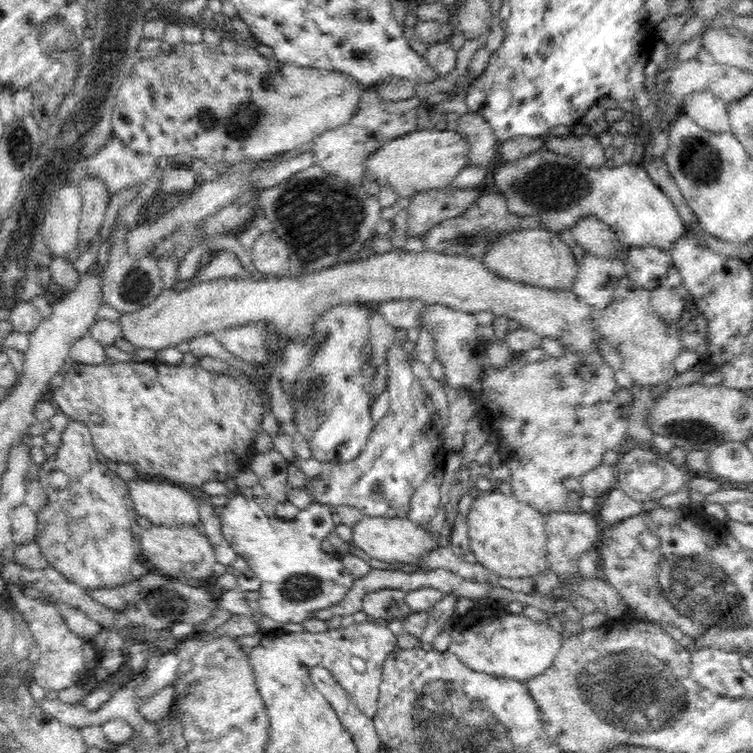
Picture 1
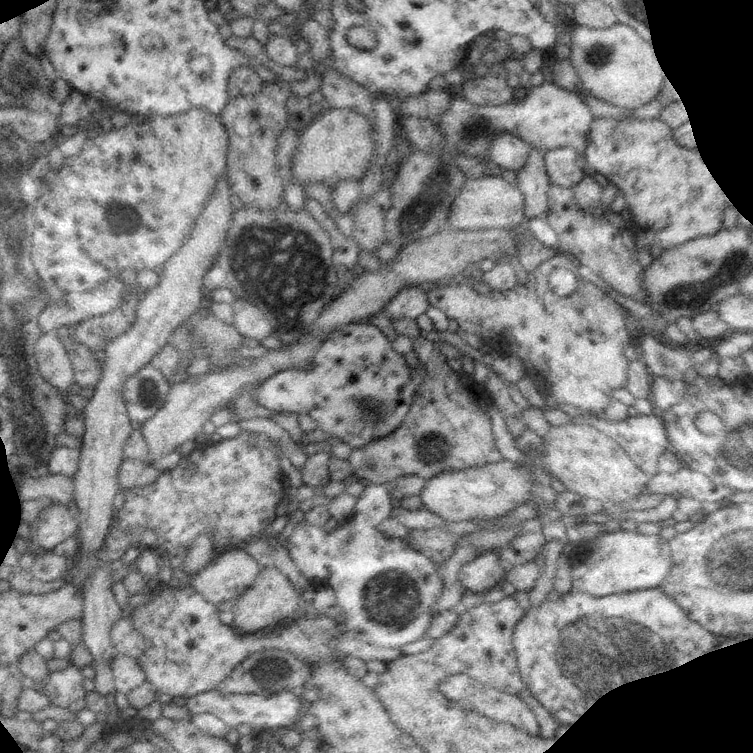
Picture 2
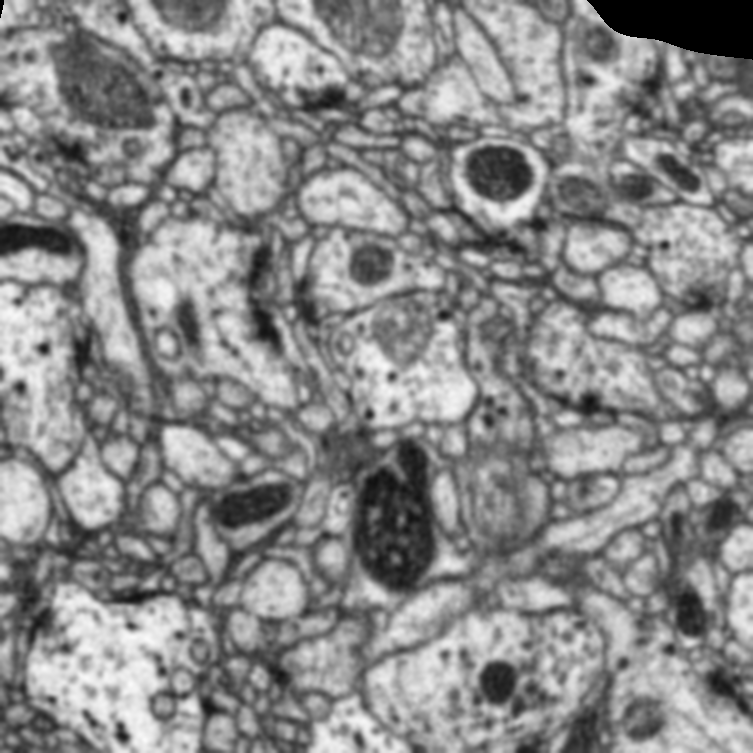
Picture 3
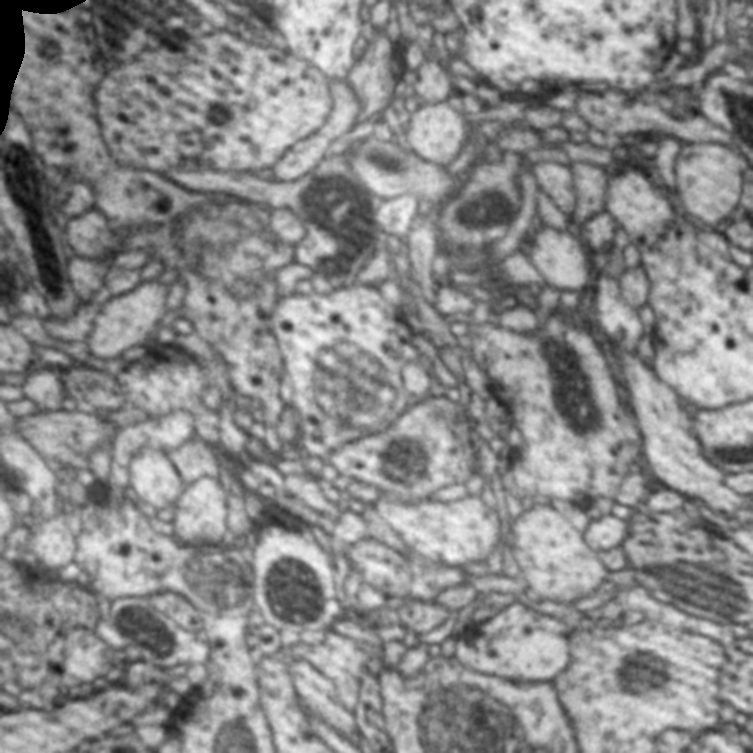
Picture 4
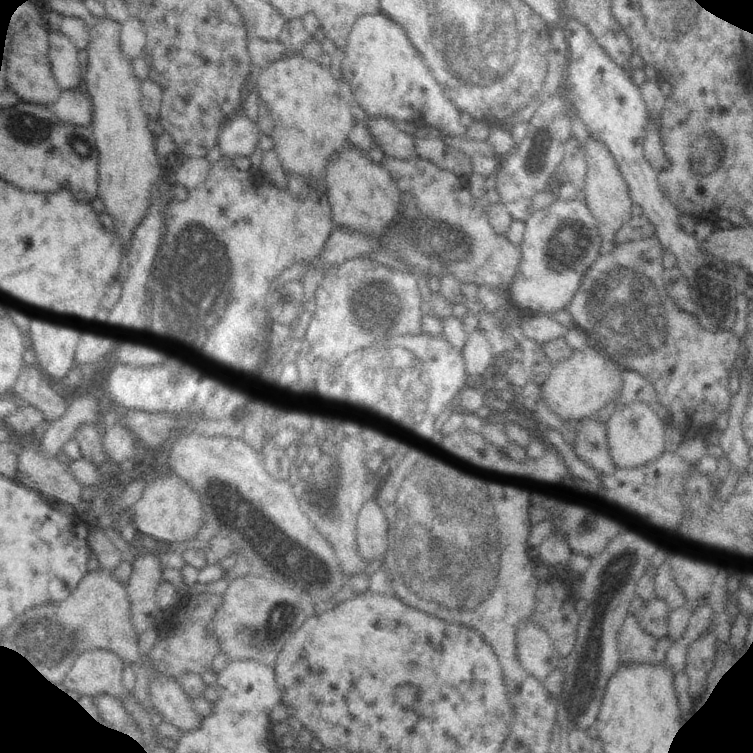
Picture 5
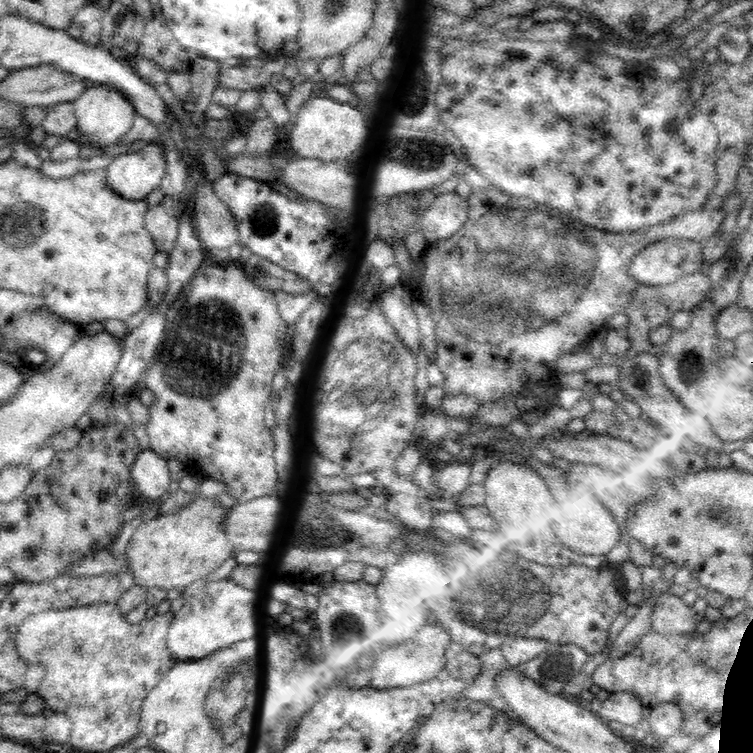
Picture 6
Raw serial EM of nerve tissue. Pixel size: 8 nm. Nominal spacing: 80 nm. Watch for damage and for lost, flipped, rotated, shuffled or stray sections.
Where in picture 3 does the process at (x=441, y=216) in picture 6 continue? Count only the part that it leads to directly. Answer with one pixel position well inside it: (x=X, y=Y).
(x=443, y=498)

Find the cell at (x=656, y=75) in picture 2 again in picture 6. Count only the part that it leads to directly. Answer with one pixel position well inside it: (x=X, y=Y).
(x=104, y=113)

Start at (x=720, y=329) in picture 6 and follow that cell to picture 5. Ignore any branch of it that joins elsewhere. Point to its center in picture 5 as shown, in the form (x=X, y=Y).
(x=634, y=644)

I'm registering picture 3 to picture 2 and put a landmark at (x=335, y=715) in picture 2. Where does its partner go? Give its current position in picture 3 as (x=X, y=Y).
(x=612, y=124)

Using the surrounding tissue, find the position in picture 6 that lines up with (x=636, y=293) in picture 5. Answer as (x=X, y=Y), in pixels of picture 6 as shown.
(x=494, y=617)

